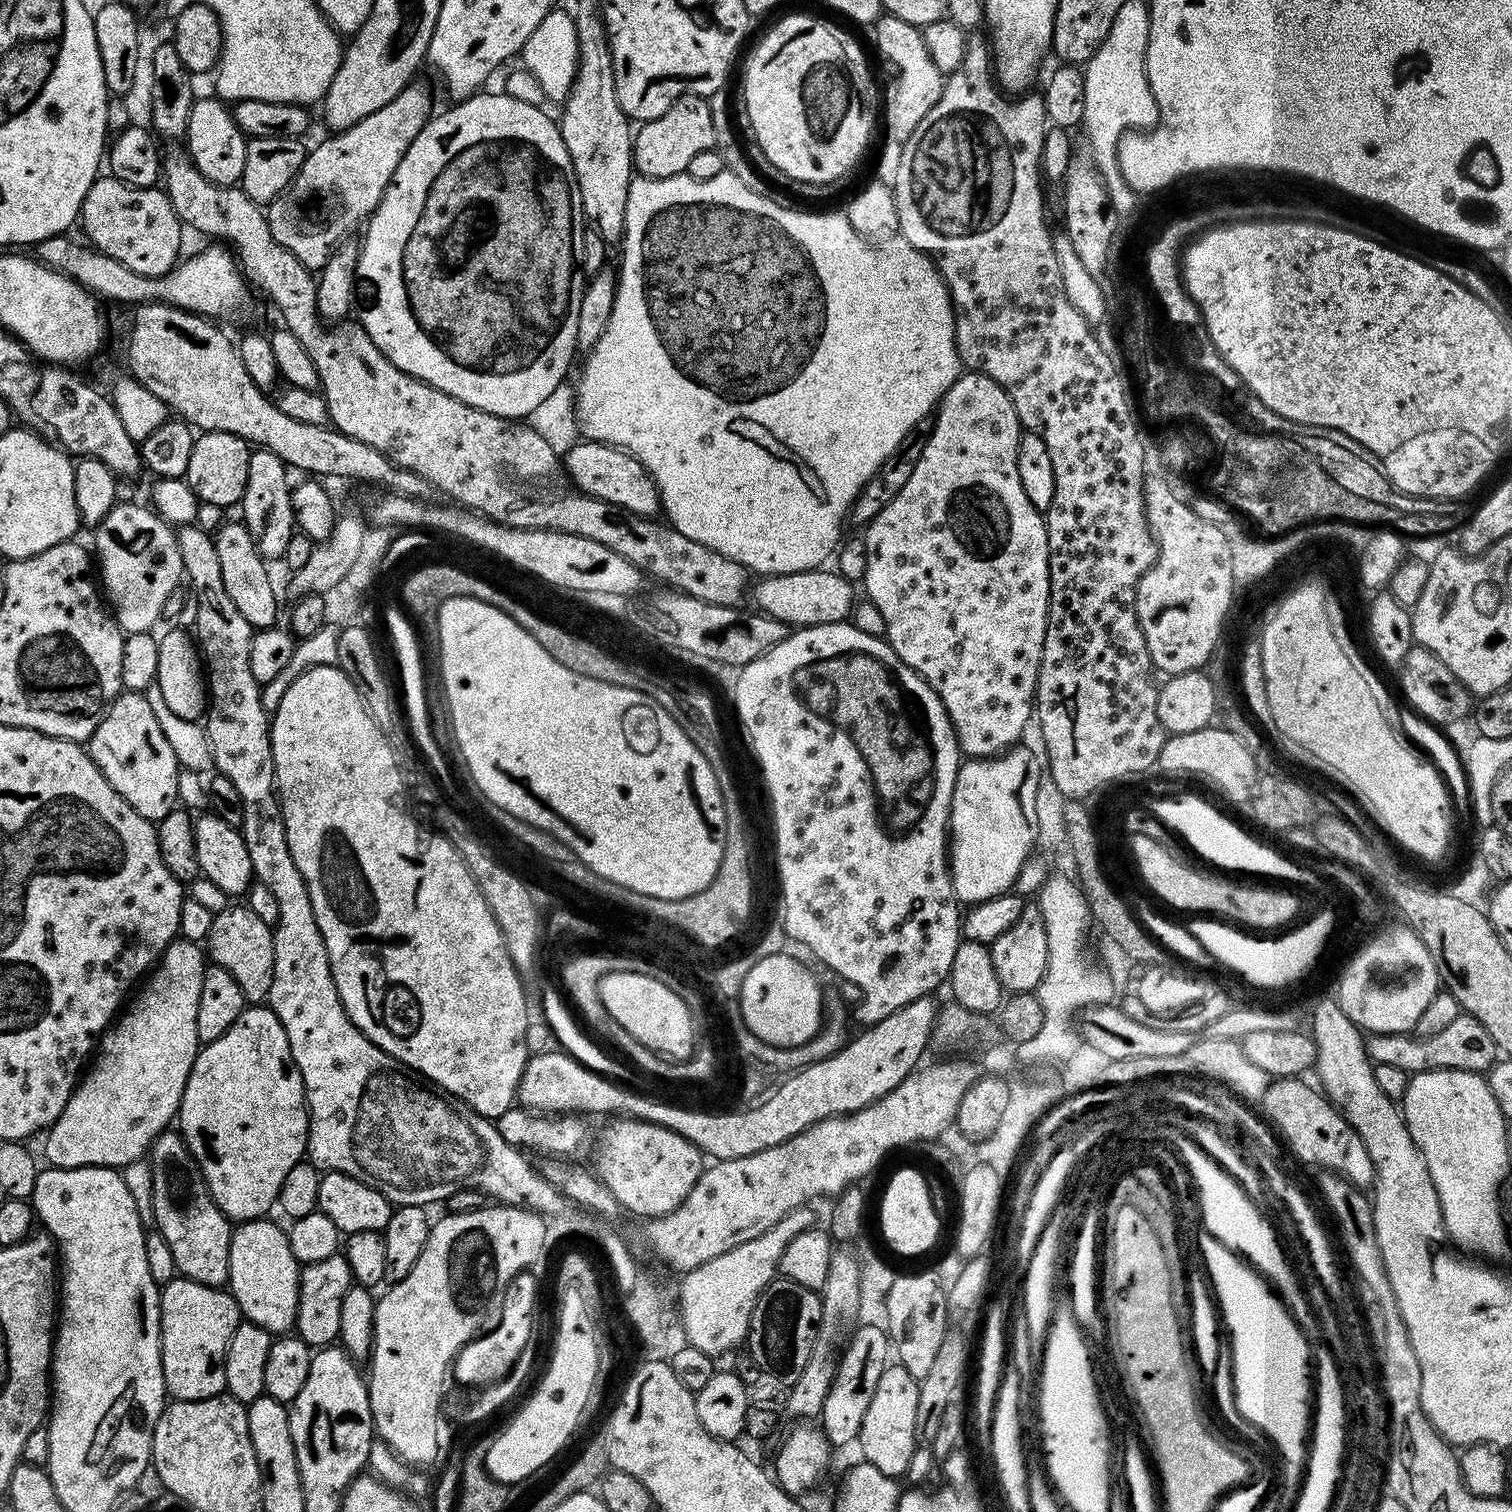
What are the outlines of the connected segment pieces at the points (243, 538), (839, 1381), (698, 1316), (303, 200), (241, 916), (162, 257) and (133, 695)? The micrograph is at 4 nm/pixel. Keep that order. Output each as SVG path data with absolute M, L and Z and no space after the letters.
M243 522L224 524L214 532L218 563L222 565L222 583L226 586L226 594L238 606L238 612L254 630L273 627L276 620L276 592L272 589L272 580L268 577L269 565L266 563L248 528Z
M876 1324L862 1325L853 1334L848 1349L844 1348L839 1357L836 1374L818 1417L825 1438L833 1446L855 1445L859 1441L862 1418L866 1418L866 1410L870 1410L870 1398L874 1398L874 1389L878 1386L878 1378L882 1378L882 1370L889 1366L890 1337L881 1325L880 1328Z
M796 1218L789 1219L786 1227L771 1228L766 1234L745 1244L740 1244L737 1248L731 1248L726 1254L718 1254L718 1258L683 1273L681 1280L684 1281L680 1284L678 1311L680 1320L684 1324L685 1338L691 1347L702 1350L710 1357L720 1358L723 1352L731 1353L747 1341L748 1323L752 1321L754 1306L758 1302L761 1292L764 1291L764 1287L777 1279L780 1256L786 1250L790 1233L795 1234L801 1231L801 1228L802 1224L799 1224Z
M413 82L407 84L389 104L382 106L382 110L374 110L374 114L363 116L354 126L337 131L313 152L311 149L290 187L267 205L266 215L274 242L294 254L294 258L301 260L310 270L320 270L339 241L353 235L357 231L355 228L360 223L360 226L363 225L375 211L396 172L398 162L402 162L410 142L414 142L414 138L418 138L418 134L428 125L433 112L432 96L427 86Z
M240 902L233 903L220 913L213 915L210 934L206 941L206 956L222 970L227 970L238 982L245 1001L264 1002L274 982L274 928L252 908L243 908Z
M111 174L101 175L92 183L80 208L84 232L91 247L134 270L139 276L165 276L181 259L179 230L182 223L172 199L159 187L135 188Z
M125 691L108 705L94 734L86 742L86 751L114 790L142 818L158 822L177 807L182 767L166 740L154 711L139 691Z

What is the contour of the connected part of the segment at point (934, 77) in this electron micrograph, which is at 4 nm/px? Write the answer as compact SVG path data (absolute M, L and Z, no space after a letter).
M884 14L876 21L874 31L877 50L896 67L896 81L889 86L888 93L884 96L886 134L876 174L877 181L894 188L897 184L902 150L909 141L910 134L914 132L914 127L918 126L922 118L926 118L930 106L938 102L946 76L938 70L938 66L934 66L930 50L926 50L923 31L917 25L902 22L902 18L897 16Z

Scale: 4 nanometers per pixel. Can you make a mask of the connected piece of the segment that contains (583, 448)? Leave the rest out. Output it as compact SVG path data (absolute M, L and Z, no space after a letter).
M579 442L563 457L562 464L568 467L568 476L576 483L573 485L585 496L605 500L608 504L625 508L627 512L649 518L661 511L660 492L652 476L642 466L642 462L622 448L599 442Z

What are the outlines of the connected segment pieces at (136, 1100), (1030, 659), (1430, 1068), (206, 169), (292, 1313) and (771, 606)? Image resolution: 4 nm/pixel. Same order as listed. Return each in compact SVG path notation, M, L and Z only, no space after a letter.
M177 938L165 950L143 981L144 989L142 984L135 993L136 1001L134 996L127 1005L128 1013L126 1008L114 1026L100 1037L98 1051L91 1061L92 1069L90 1064L79 1077L62 1114L47 1129L43 1137L44 1156L51 1167L123 1169L125 1165L141 1159L151 1149L157 1136L171 1125L168 1123L177 1119L188 1076L202 1047L198 1038L198 998L202 998L205 967L205 953L195 940Z
M965 371L957 380L948 387L948 393L944 399L940 401L934 412L935 424L932 428L925 449L922 450L921 457L918 458L917 465L914 466L913 473L907 479L902 490L893 498L890 503L881 510L880 513L863 529L862 539L864 549L866 550L866 572L862 581L864 587L863 595L871 600L874 606L878 606L878 610L882 610L882 618L886 618L886 626L888 627L888 635L886 637L889 644L896 651L896 657L902 658L902 662L909 664L911 668L916 669L916 673L928 683L928 685L936 691L936 697L942 702L944 711L948 714L948 720L952 724L952 729L956 731L956 741L960 743L960 751L968 758L987 758L989 756L998 756L1001 752L1007 752L1009 748L1021 743L1020 735L1028 728L1028 719L1031 721L1034 716L1034 697L1036 694L1036 683L1038 682L1038 674L1040 673L1040 659L1042 658L1042 650L1044 649L1044 639L1046 638L1046 626L1048 625L1048 603L1050 602L1050 574L1048 573L1048 531L1044 525L1044 516L1041 509L1035 508L1030 502L1030 498L1026 498L1026 490L1022 490L1022 478L1018 478L1018 442L1022 435L1022 425L1018 414L1014 410L1014 406L1010 402L1010 398L1006 394L1006 390L1002 390L1002 386L998 386L998 382L994 382L994 378L985 376L983 372Z
M1461 1014L1450 1026L1444 1027L1443 1031L1425 1040L1417 1039L1412 1034L1372 1034L1365 1039L1364 1048L1373 1065L1398 1066L1398 1070L1406 1070L1409 1074L1433 1072L1439 1068L1484 1074L1498 1060L1496 1043L1490 1038L1486 1026L1482 1026L1482 1022L1467 1014Z
M197 99L192 105L188 118L188 130L186 133L186 151L194 166L210 182L214 182L223 188L230 188L240 184L242 170L246 170L246 150L248 140L240 127L236 124L236 117L228 112L225 101Z
M261 1218L233 1227L227 1287L247 1323L262 1326L273 1334L288 1334L296 1326L301 1265L296 1263L294 1250L290 1250L287 1231L270 1221Z
M812 568L808 572L765 576L750 588L750 600L757 604L765 616L780 620L789 626L811 626L814 624L842 624L851 617L858 596L852 593L853 585L835 570L824 572Z

